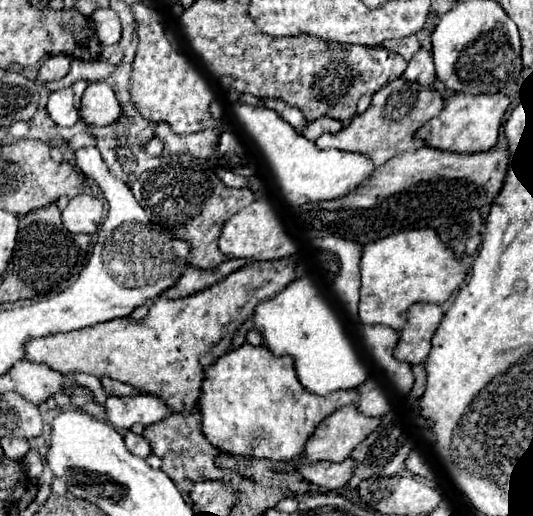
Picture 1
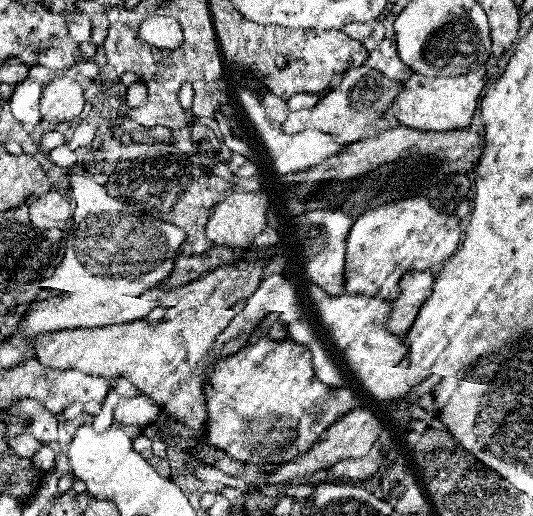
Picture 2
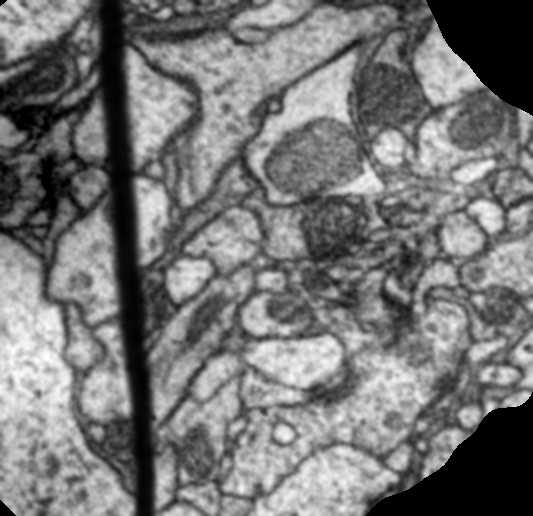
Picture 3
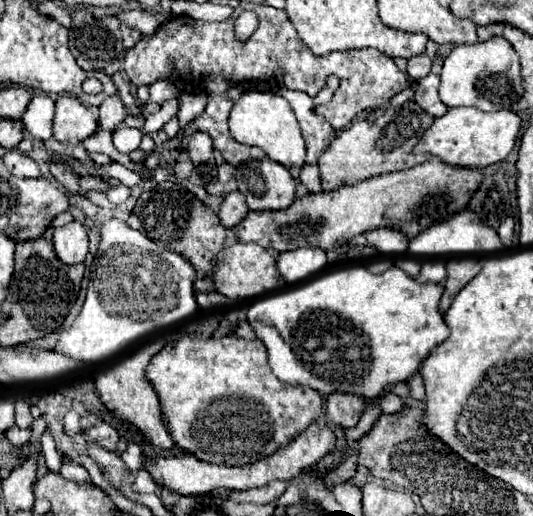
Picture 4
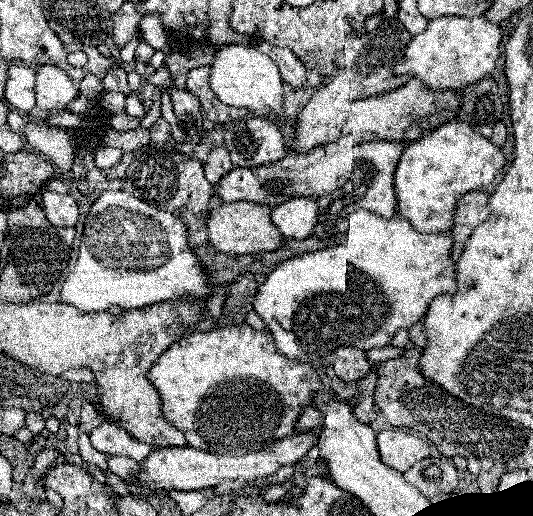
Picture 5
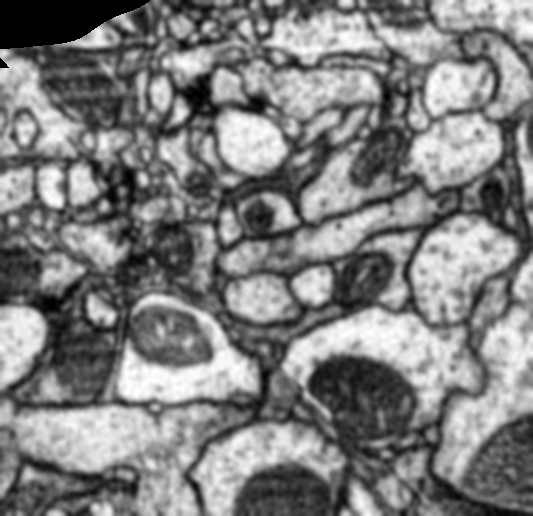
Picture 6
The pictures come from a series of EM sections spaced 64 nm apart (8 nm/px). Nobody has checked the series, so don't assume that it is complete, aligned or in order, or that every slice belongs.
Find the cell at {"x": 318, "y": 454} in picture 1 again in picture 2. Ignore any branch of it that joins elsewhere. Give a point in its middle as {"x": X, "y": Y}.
{"x": 353, "y": 436}

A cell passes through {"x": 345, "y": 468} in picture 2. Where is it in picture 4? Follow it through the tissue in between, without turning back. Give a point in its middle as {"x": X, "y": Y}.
{"x": 398, "y": 449}

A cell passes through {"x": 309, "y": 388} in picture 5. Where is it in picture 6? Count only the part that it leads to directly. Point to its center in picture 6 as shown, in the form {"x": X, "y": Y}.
{"x": 277, "y": 485}

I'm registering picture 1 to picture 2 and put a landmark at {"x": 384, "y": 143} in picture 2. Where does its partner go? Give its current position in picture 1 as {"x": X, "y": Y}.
{"x": 402, "y": 168}

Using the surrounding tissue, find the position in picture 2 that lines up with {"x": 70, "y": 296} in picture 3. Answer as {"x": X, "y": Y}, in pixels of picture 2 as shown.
{"x": 394, "y": 337}

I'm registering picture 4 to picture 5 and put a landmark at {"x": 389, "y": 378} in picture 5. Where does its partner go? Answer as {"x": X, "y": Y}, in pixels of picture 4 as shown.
{"x": 380, "y": 433}

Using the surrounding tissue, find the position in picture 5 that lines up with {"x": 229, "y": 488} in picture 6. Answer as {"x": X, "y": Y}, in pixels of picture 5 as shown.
{"x": 185, "y": 393}

